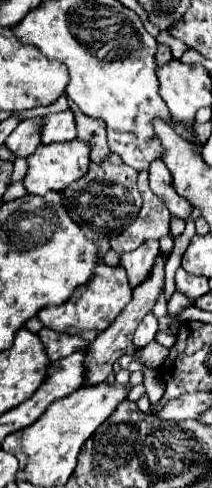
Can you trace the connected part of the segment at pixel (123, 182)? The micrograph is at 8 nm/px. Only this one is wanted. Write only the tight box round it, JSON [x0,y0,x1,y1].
[65,154,141,240]

